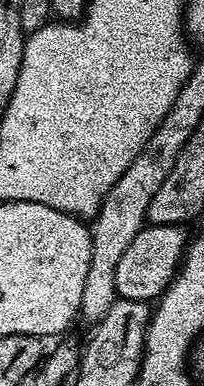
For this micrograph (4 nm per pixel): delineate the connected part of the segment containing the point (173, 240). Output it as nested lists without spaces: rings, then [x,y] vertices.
[[[147,224],[134,237],[115,271],[116,294],[121,300],[151,302],[165,292],[187,249],[188,234],[185,231],[183,226]]]

